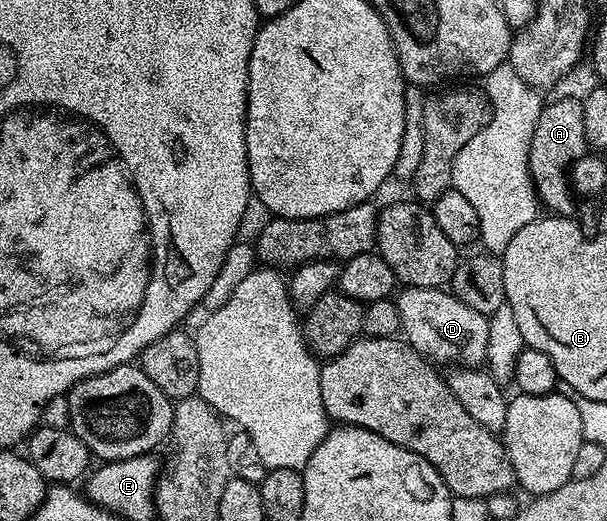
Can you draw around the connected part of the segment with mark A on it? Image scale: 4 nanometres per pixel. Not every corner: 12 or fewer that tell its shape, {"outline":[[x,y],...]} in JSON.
{"outline":[[576,96],[543,104],[528,167],[541,208],[575,211],[570,166],[588,153]]}

